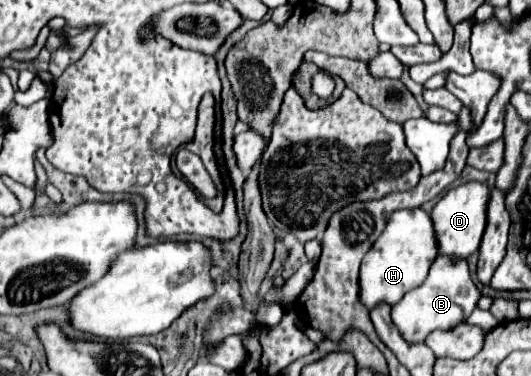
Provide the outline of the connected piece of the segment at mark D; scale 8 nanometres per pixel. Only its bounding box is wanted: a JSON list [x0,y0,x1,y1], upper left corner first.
[430,181,490,259]

